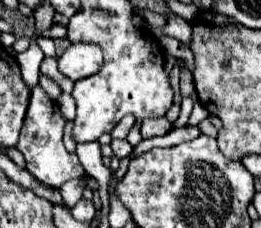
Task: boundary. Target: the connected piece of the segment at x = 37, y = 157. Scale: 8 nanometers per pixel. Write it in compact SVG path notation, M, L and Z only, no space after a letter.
M36 86L30 94L28 112L26 112L24 126L22 126L16 148L24 154L26 168L30 170L30 174L34 178L38 178L38 182L42 182L44 186L50 186L50 188L60 188L64 182L68 182L72 178L80 178L84 174L84 168L82 168L78 156L70 154L62 144L64 124L66 124L66 120L60 114L56 102L50 100L40 86Z

